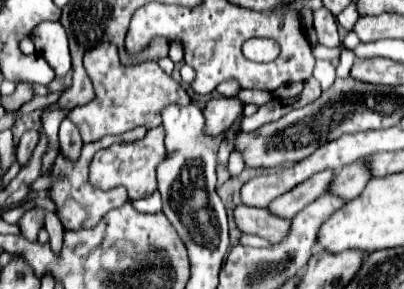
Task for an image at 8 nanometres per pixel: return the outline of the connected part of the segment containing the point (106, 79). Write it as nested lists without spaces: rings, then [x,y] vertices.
[[[104,42],[84,56],[84,68],[92,78],[96,98],[84,106],[76,106],[68,118],[80,126],[84,142],[100,140],[106,134],[122,134],[136,126],[146,126],[148,130],[160,124],[160,110],[168,104],[188,104],[190,98],[184,88],[156,62],[144,62],[138,66],[122,66],[118,60],[116,46]]]

